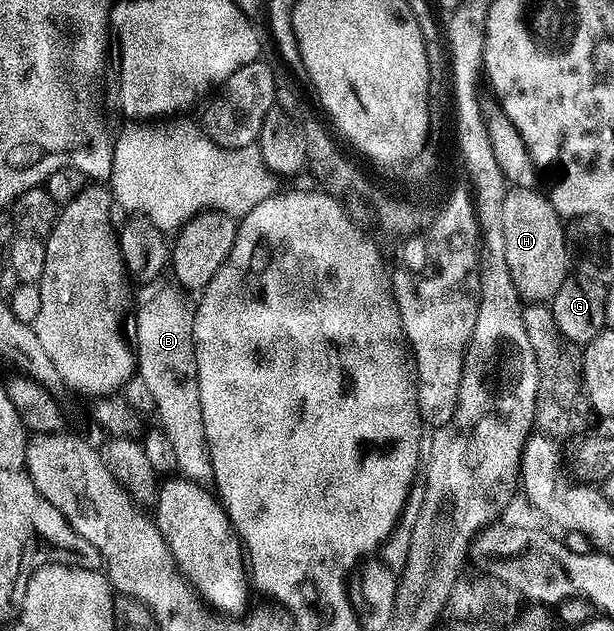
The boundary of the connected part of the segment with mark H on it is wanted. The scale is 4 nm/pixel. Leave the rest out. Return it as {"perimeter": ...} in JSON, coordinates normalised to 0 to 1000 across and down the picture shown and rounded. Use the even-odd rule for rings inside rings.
{"perimeter":[[[826,298],[819,322],[822,409],[834,448],[852,479],[901,477],[912,448],[925,437],[930,396],[922,385],[917,345],[904,334],[894,311],[875,298]]]}

